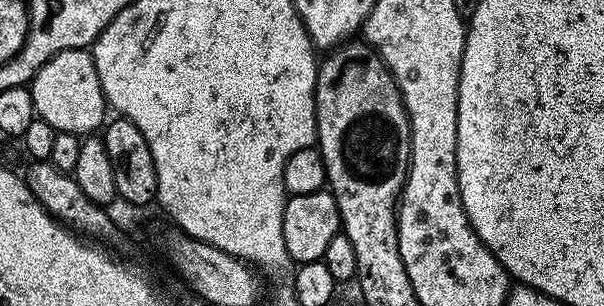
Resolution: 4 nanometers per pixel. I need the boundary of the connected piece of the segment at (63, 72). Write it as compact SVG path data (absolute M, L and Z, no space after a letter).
M76 48L55 54L33 79L31 91L37 116L48 122L57 133L93 134L106 123L107 105L92 51Z

